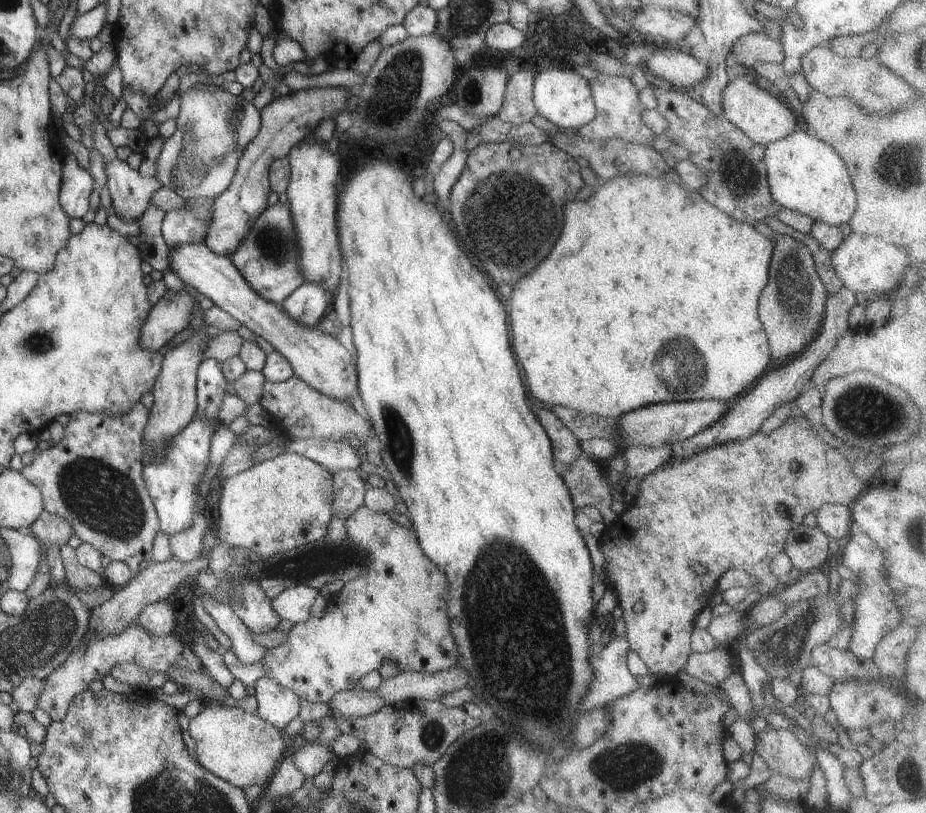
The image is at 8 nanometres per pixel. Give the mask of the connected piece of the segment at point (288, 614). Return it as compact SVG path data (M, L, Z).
M298 584L282 590L271 598L271 608L280 620L289 620L293 623L303 623L308 620L309 606L313 604L319 592L309 585Z

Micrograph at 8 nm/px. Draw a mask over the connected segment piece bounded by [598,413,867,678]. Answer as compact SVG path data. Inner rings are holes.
M798 413L795 416L788 417L780 426L778 426L776 429L771 430L769 434L763 434L763 432L753 432L753 434L749 434L749 436L743 438L743 440L731 440L727 442L727 444L719 444L719 446L711 446L711 448L705 448L703 452L693 452L691 456L685 456L685 458L679 458L679 460L670 460L667 459L667 462L663 462L663 466L659 466L655 468L655 470L649 471L641 480L639 480L639 484L637 484L637 496L633 498L632 504L629 504L629 506L626 506L625 509L622 511L621 514L616 516L615 522L611 523L610 525L605 526L605 530L603 530L603 534L601 534L601 540L598 542L598 548L603 554L603 572L605 572L606 581L611 582L613 584L613 588L618 592L619 596L619 602L618 604L622 608L622 618L625 622L625 637L629 646L629 649L632 652L635 652L639 658L641 658L641 661L647 666L648 673L652 673L654 676L658 678L664 678L667 676L679 674L679 672L682 670L683 666L685 666L685 662L688 658L688 656L691 653L691 649L689 649L689 635L691 634L691 629L693 626L693 618L695 617L698 612L700 612L705 606L708 604L709 597L711 594L713 594L713 590L715 589L715 584L717 582L717 579L719 576L721 576L721 573L723 571L726 571L727 569L735 568L735 569L741 569L745 570L745 572L749 572L751 576L753 576L753 584L752 584L752 590L757 591L761 596L765 597L768 595L768 592L773 590L775 586L777 586L777 583L782 581L781 577L772 573L771 570L769 570L769 560L770 558L773 558L774 554L777 554L778 552L783 551L784 547L784 540L787 536L787 533L791 528L794 527L794 525L800 525L801 524L801 518L805 516L808 512L815 513L815 511L825 503L837 503L845 505L846 507L849 507L854 500L866 489L866 484L861 482L855 474L853 474L852 471L852 460L846 456L843 452L840 452L838 449L831 448L827 442L823 442L823 438L820 435L820 431L823 430L823 427L820 425L811 424L807 418L807 416ZM697 564L700 564L703 569L701 571L695 571L693 570L693 566L697 566Z

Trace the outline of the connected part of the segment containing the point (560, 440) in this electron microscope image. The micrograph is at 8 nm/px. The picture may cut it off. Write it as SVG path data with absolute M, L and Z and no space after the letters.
M539 408L535 414L551 443L551 452L556 464L571 464L581 451L579 441L561 424L553 412Z

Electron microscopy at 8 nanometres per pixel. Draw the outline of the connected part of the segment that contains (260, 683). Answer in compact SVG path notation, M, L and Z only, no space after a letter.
M266 675L259 678L253 689L257 700L256 716L277 731L283 731L298 716L299 698L271 678Z

